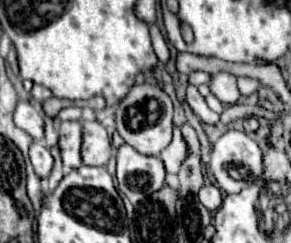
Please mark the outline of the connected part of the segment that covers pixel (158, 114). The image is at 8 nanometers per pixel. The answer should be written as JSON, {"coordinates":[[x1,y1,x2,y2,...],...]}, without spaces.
{"coordinates":[[135,83,125,99,119,103,115,113,117,133,127,145,137,149,143,155,159,155,171,143,173,131,173,103,169,95,151,83]]}

